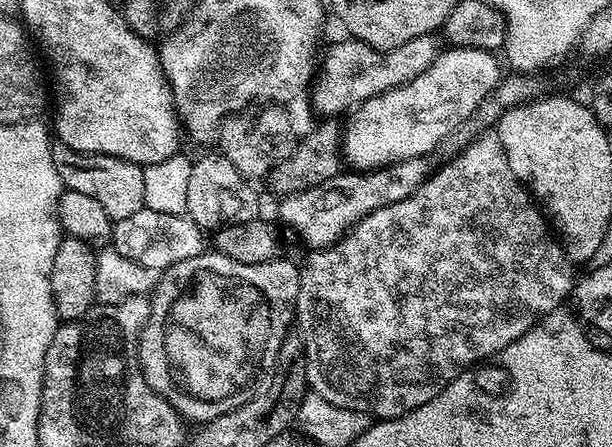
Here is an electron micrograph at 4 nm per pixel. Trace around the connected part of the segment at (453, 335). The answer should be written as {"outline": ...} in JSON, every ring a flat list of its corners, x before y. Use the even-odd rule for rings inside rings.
{"outline":[[485,131,469,140,468,145,461,151,457,157,452,157,440,170,429,175,418,189,414,191,414,195,410,195,406,199,402,199,398,203,390,203,386,207,382,207,378,211,374,211,370,215,366,215,358,224,352,226,340,240,329,245,327,249,317,249,311,254,312,262,309,263,308,269,306,265,306,281,312,284,312,297,316,300,316,313,320,318,316,321,316,357,320,360,320,365,324,368,324,373,328,376,328,381,334,388,340,392,339,400,347,405,350,409,357,409,363,413,368,413,373,419,391,419,393,417,401,417,410,411,414,411,418,407,422,407,422,403,430,403,430,399,439,396,444,388,446,388,454,379,458,379,458,375,462,375,466,370,471,369,474,365,479,365,493,357,497,353,502,352,510,343,514,343,514,339,518,339,522,335,526,335,526,331,530,331,550,311,554,311,564,300,568,298,572,292,574,284,574,276,572,277,573,262,568,260,568,256,564,253,564,248,560,246,559,240,554,239,550,232,549,222,546,220,545,214,542,212,541,206,537,204,531,193,520,184,520,180,514,175,514,171,510,171,510,163,506,163,506,155,504,154,502,143,499,142,499,135,496,131]]}

